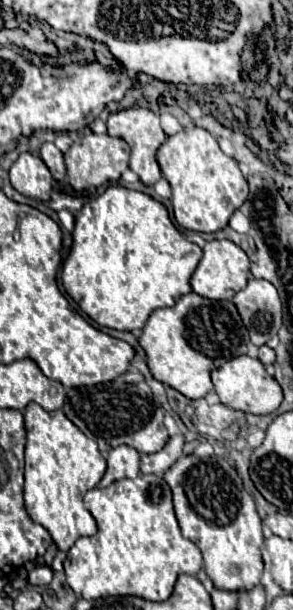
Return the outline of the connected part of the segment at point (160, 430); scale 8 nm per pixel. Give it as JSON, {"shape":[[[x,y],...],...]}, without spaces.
{"shape":[[[120,376],[106,384],[66,388],[66,402],[62,412],[72,420],[88,438],[96,440],[102,452],[120,444],[136,448],[140,454],[154,454],[168,442],[168,430],[164,426],[164,410],[146,392],[134,384],[126,384]]]}

